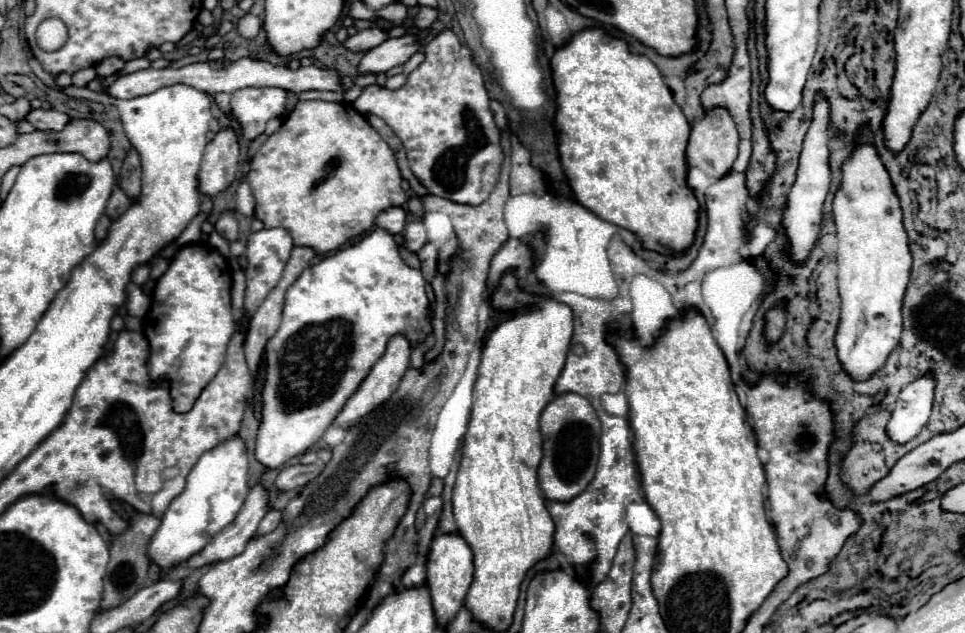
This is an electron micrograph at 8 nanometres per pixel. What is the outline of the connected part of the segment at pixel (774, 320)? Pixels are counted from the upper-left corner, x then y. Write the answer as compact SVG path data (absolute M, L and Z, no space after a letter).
M777 306L777 310L769 310L765 320L767 320L767 324L765 324L765 338L769 338L769 342L779 340L781 334L783 334L783 328L785 328L783 306Z

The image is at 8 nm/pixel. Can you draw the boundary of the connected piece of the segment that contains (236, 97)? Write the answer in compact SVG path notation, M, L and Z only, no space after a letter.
M243 88L231 94L231 110L247 140L263 134L267 120L281 116L287 92L281 88Z

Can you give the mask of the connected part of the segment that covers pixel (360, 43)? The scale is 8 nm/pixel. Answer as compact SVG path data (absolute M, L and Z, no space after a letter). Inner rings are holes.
M397 24L397 26L393 26L391 30L367 28L367 30L361 30L361 32L357 32L355 36L351 36L351 38L345 42L345 46L347 46L349 50L363 50L363 52L367 52L367 50L383 44L385 40L397 38L397 36L403 36L403 34L405 34L405 26L403 26L403 24Z

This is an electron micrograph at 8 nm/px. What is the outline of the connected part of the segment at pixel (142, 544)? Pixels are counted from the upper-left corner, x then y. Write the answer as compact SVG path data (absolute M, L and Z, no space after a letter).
M137 514L135 518L129 520L129 530L123 532L121 536L113 538L113 546L111 546L111 560L103 578L103 600L101 606L97 608L97 612L105 612L109 608L115 608L123 602L127 602L137 590L141 590L147 584L147 566L149 566L149 540L151 536L157 532L159 528L159 520L153 516L145 516L145 514Z

